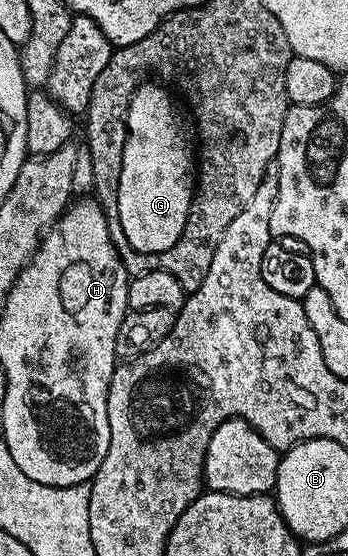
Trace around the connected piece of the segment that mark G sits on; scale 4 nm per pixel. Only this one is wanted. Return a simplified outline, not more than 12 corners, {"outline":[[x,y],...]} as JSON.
{"outline":[[164,84],[125,116],[117,222],[135,252],[177,248],[195,149]]}

